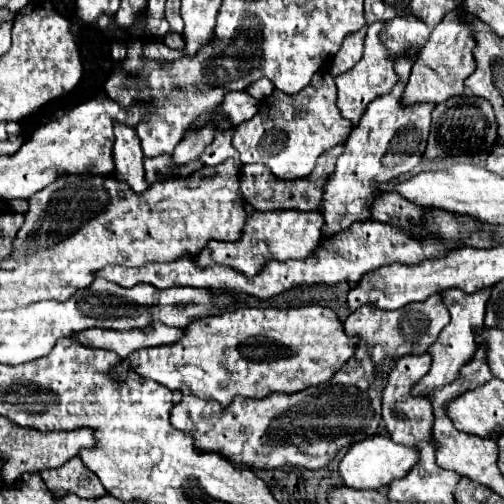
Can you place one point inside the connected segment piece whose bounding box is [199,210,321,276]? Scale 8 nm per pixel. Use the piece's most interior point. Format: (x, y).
(282, 234)

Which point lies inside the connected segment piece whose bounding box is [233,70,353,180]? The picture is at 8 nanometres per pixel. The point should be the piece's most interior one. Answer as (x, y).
(289, 133)

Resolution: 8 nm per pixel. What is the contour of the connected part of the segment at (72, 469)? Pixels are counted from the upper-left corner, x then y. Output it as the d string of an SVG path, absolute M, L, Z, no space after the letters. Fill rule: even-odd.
M79 456L71 458L61 468L43 470L41 476L51 492L65 490L65 492L73 492L81 498L101 498L107 494L107 490L99 482L99 478L83 464L83 460Z

